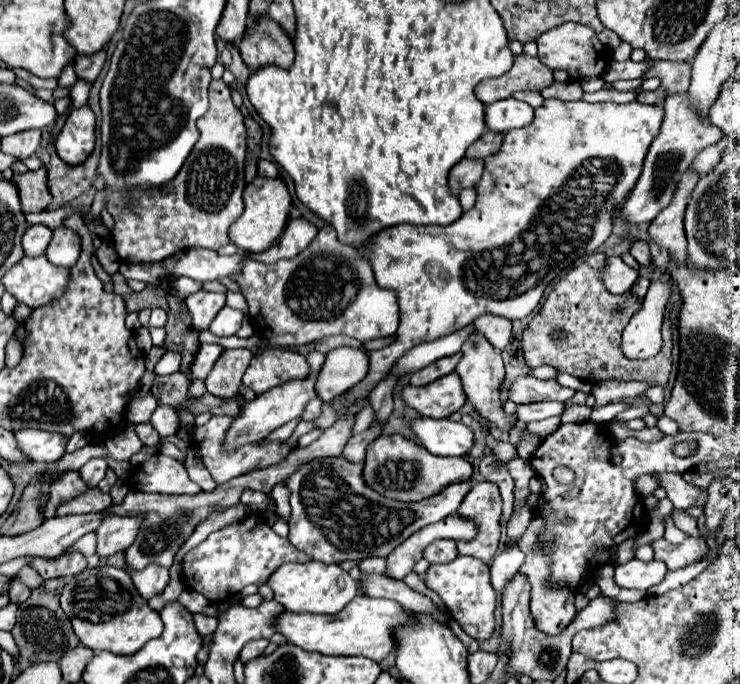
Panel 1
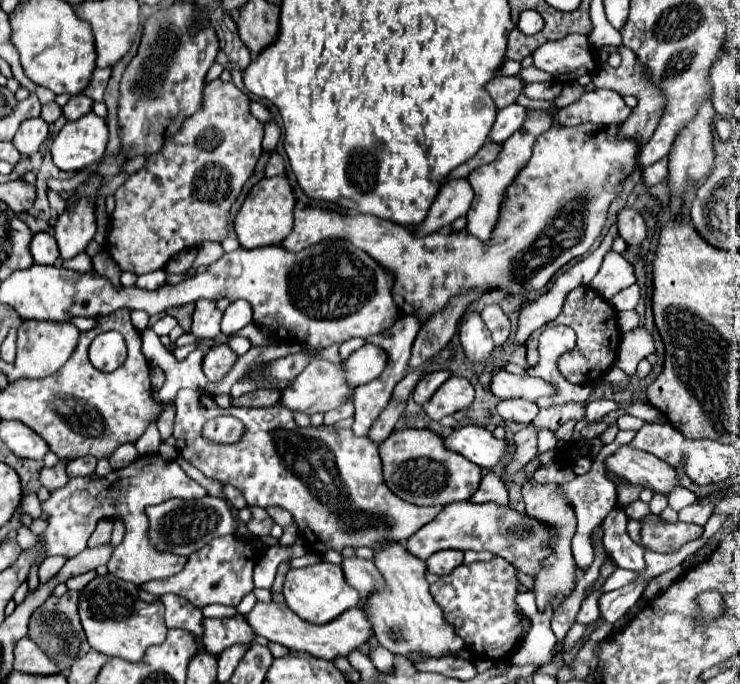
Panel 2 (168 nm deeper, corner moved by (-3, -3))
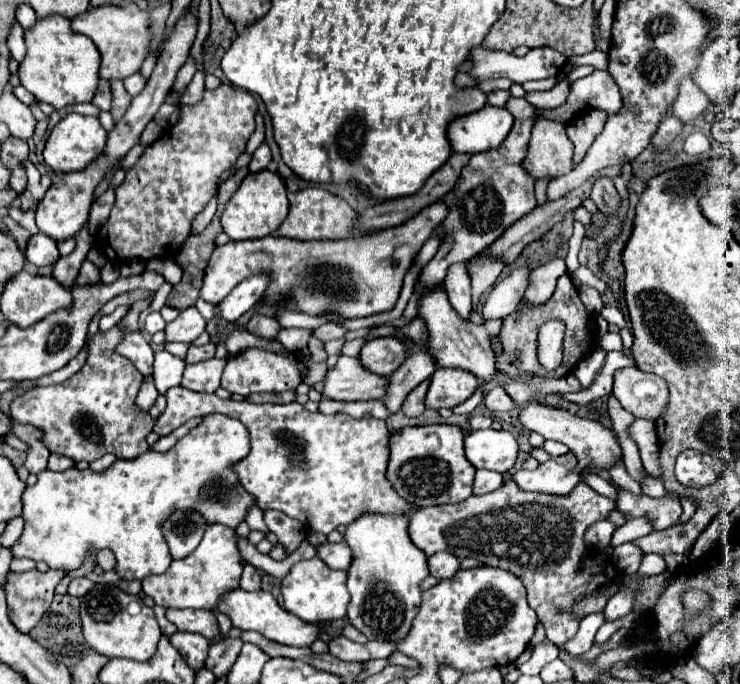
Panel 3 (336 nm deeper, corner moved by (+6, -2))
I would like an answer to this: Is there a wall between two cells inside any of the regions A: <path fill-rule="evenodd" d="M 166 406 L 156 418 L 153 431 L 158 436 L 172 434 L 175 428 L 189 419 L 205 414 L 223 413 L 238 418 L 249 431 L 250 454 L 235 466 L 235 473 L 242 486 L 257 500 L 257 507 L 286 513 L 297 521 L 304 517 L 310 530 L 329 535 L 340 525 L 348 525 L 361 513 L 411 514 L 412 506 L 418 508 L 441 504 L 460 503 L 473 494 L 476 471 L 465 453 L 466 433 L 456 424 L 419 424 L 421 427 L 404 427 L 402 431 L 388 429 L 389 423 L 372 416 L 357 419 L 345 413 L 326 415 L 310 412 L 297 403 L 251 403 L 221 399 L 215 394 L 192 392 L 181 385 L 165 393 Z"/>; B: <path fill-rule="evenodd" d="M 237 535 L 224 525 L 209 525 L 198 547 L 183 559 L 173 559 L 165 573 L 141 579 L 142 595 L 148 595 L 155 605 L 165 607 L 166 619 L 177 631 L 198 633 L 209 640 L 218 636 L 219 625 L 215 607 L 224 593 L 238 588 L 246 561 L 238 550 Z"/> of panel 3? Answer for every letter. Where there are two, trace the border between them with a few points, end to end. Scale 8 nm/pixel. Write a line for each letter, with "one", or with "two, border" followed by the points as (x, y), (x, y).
A: two, border (392, 430), (389, 437), (389, 459), (386, 467), (386, 477), (395, 491), (411, 507)
B: two, border (166, 609), (169, 607), (190, 607), (214, 610)

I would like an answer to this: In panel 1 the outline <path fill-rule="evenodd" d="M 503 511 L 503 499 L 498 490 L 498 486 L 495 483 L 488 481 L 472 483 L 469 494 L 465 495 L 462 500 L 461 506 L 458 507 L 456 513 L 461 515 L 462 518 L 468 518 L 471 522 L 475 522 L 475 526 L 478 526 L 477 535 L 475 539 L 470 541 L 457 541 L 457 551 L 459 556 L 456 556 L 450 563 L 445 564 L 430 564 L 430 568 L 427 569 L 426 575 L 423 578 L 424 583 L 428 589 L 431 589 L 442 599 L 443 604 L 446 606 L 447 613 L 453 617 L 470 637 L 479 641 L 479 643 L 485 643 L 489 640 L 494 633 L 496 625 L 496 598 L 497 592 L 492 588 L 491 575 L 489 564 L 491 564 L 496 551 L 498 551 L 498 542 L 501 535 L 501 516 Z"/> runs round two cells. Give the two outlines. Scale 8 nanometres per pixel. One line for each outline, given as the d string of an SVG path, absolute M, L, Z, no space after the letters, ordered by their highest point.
M484 480L476 484L471 484L469 494L465 495L461 506L455 512L461 515L462 518L468 518L471 522L475 522L475 526L478 526L478 531L473 540L457 541L459 556L471 556L475 559L481 559L486 564L491 564L494 556L497 555L498 542L501 538L500 524L502 511L503 499L495 483Z
M456 556L450 563L430 564L423 578L428 589L442 599L447 613L453 617L470 637L485 643L494 633L496 625L497 592L492 588L489 564L471 556Z

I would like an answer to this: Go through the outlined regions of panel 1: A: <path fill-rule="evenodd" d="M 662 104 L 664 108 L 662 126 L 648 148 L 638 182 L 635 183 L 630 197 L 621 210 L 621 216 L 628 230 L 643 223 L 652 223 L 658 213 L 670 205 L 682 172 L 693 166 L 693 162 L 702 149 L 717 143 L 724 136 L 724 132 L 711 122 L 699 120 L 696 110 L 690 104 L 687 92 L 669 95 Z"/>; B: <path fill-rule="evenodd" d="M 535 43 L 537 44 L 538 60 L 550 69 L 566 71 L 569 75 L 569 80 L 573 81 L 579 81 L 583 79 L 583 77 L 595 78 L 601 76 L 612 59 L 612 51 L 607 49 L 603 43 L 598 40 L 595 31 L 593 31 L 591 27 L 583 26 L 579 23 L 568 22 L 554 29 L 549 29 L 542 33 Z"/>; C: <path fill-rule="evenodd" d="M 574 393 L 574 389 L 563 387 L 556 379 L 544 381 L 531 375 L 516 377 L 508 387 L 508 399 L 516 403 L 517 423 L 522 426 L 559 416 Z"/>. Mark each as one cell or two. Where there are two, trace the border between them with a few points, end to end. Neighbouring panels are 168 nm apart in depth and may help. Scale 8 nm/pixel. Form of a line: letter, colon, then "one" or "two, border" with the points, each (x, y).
A: one
B: one
C: two, border (564, 404), (558, 400), (548, 400), (517, 405)

